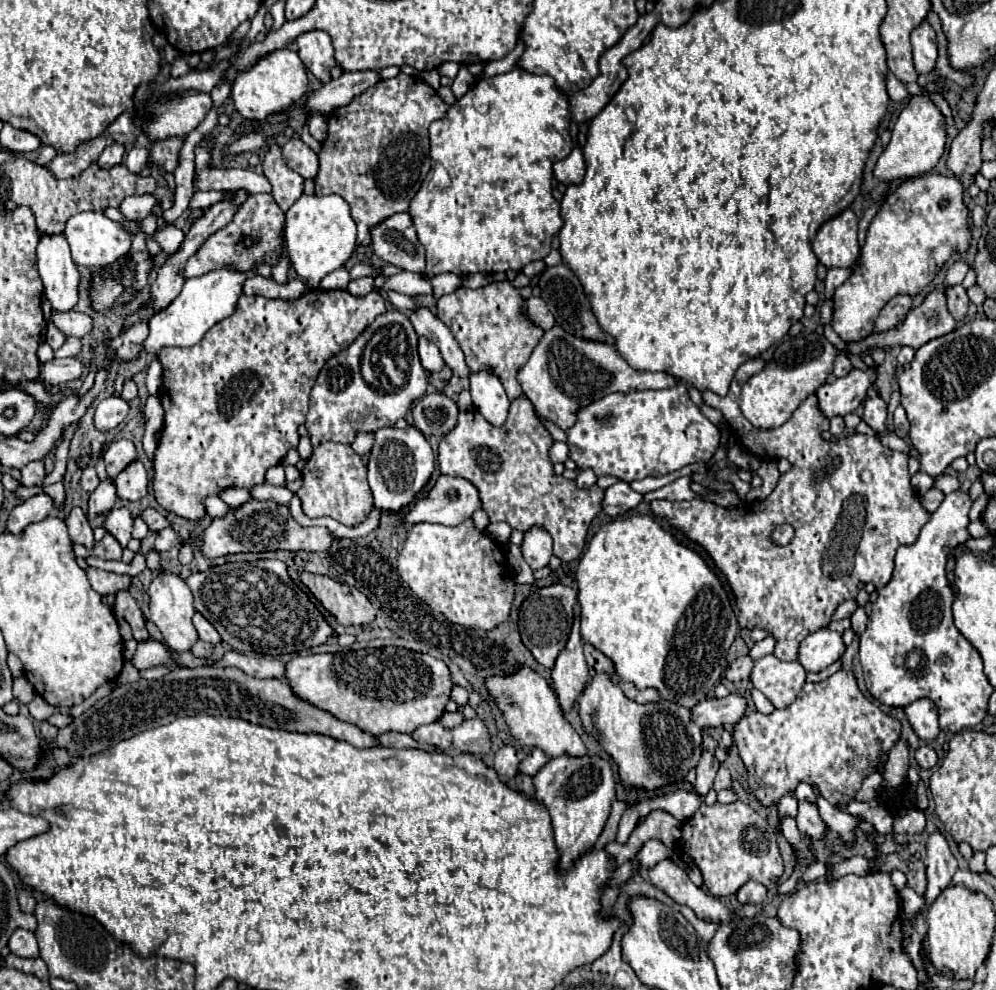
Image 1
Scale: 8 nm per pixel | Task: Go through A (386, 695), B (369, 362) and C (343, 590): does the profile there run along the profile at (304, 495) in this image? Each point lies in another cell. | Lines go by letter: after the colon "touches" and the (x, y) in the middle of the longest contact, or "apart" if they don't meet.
A: apart
B: touches (332, 441)
C: apart

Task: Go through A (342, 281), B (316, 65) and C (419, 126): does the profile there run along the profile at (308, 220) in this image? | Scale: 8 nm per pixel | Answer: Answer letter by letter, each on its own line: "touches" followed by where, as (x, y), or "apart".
A: touches (330, 273)
B: apart
C: touches (349, 212)

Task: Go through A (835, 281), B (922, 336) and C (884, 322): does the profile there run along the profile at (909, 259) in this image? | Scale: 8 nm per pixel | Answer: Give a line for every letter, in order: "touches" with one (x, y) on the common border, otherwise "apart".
A: touches (840, 285)
B: touches (861, 339)
C: touches (886, 303)

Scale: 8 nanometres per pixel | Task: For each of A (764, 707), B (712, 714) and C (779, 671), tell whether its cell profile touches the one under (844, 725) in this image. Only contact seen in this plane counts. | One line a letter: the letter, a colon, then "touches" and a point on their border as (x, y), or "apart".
A: touches (763, 713)
B: touches (739, 719)
C: touches (794, 698)

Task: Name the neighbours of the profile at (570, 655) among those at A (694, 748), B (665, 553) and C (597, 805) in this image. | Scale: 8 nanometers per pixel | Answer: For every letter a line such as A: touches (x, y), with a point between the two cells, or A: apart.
A: touches (582, 691)
B: touches (579, 626)
C: apart

